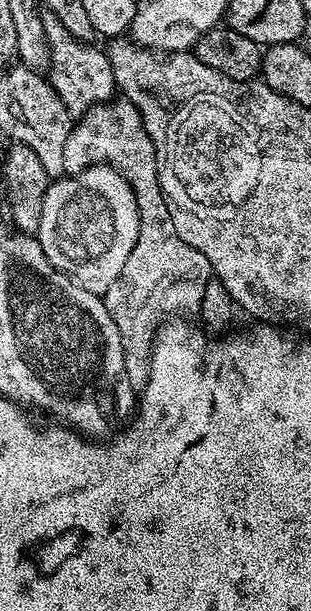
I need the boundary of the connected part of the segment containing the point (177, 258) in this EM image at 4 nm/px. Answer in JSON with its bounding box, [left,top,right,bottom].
[64,98,212,386]

